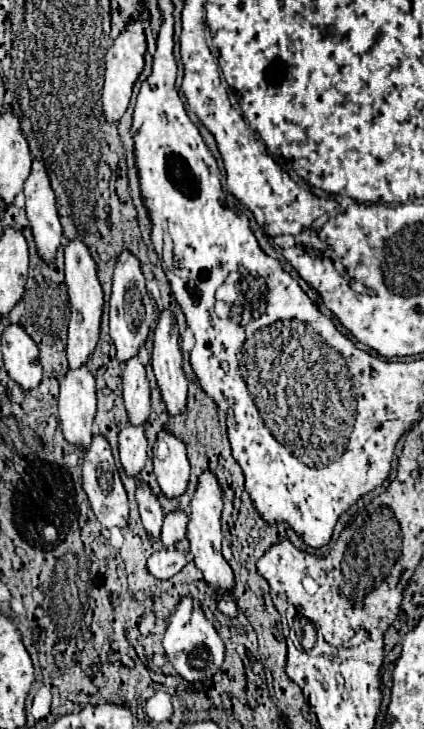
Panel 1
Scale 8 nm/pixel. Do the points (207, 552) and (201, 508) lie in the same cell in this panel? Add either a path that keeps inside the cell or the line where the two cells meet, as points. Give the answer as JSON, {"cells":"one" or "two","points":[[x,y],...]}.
{"cells":"one","points":[[202,530]]}

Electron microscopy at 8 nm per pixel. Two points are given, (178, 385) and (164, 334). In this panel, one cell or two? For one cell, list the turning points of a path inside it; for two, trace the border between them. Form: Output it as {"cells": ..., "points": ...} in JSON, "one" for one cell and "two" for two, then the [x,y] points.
{"cells":"one","points":[[172,361]]}

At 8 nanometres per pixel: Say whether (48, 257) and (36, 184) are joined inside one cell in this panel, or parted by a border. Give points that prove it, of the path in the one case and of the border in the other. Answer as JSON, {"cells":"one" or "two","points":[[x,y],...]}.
{"cells":"one","points":[[41,220]]}

